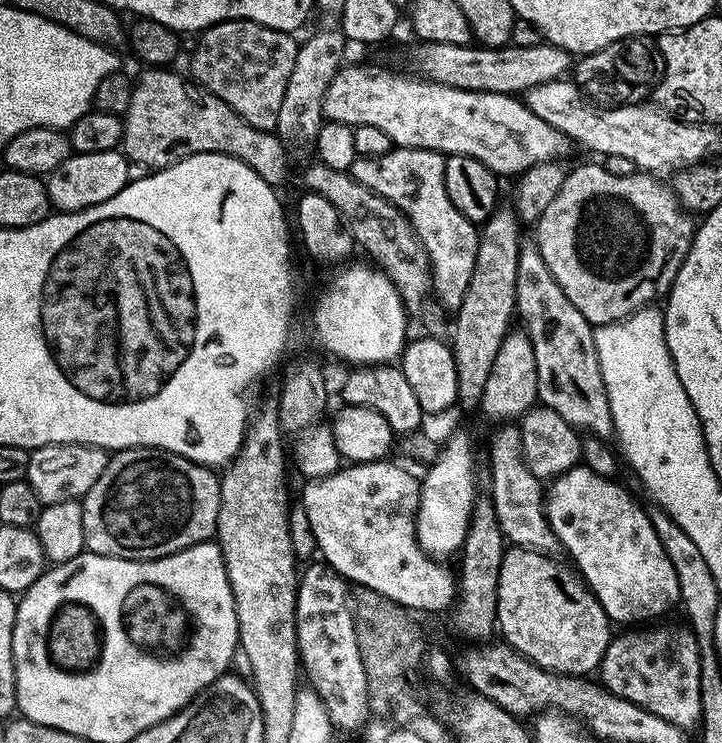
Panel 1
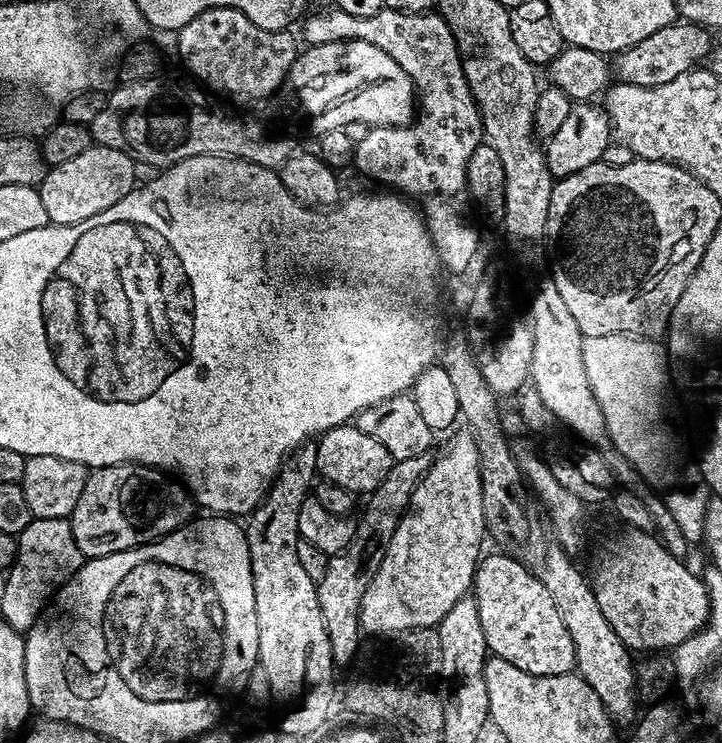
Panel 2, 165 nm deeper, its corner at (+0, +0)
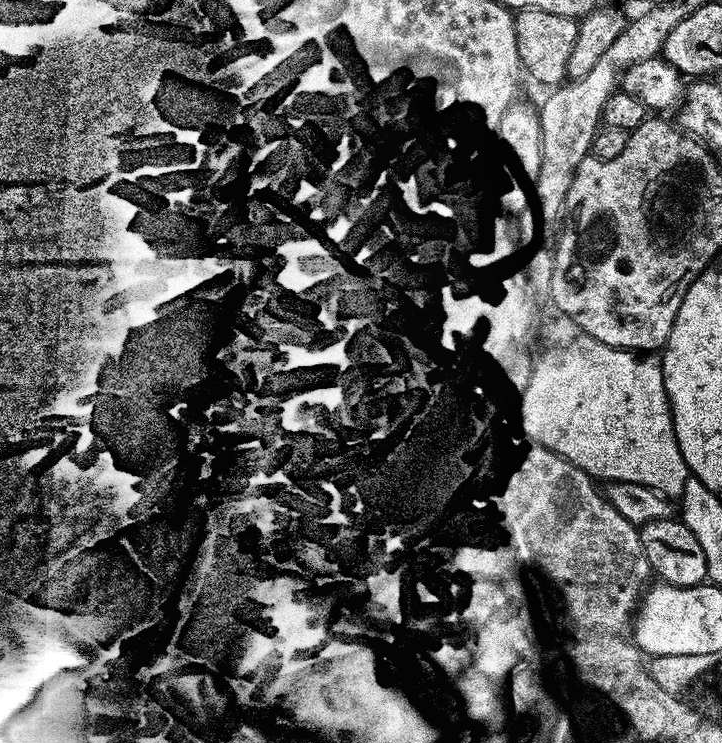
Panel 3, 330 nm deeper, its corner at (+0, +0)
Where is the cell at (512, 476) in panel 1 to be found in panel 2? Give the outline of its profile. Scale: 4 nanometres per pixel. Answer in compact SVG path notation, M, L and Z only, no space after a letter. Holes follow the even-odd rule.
M552 542L544 552L544 561L540 565L535 565L534 571L536 577L542 582L542 586L546 586L546 590L550 590L550 598L554 598L554 606L558 606L558 614L562 614L562 623L566 625L566 630L570 630L570 638L574 642L574 654L576 655L575 671L581 676L582 679L590 686L590 690L594 690L594 694L598 694L598 698L602 698L602 706L606 706L606 710L612 715L613 721L617 725L623 726L624 723L635 721L638 716L638 708L636 712L636 700L638 701L638 689L636 686L636 668L634 667L634 660L632 664L633 653L622 642L622 638L618 638L618 634L614 634L614 630L610 626L610 622L606 622L606 614L602 614L602 606L598 606L598 598L594 594L592 585L587 575L583 576L578 569L572 565L573 557L565 552L559 544Z

